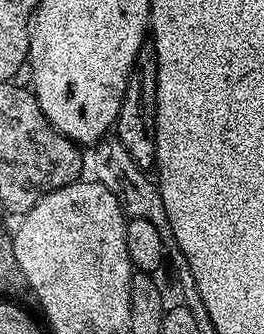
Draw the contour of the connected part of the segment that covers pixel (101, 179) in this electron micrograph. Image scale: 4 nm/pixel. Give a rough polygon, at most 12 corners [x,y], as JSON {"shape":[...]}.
{"shape":[[116,138],[94,148],[94,178],[127,219],[152,222],[180,254],[155,181]]}

